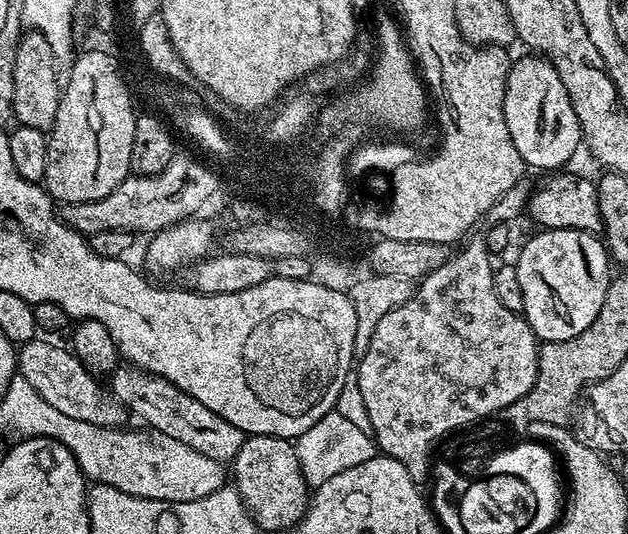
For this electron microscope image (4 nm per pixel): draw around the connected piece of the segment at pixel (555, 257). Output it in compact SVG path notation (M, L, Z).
M541 229L521 247L515 258L515 266L519 273L519 286L523 289L523 314L531 325L538 340L567 341L571 337L579 337L587 325L595 321L599 309L603 309L603 297L609 288L611 278L611 260L609 252L602 240L592 231L576 231L575 229Z

